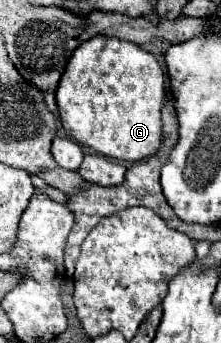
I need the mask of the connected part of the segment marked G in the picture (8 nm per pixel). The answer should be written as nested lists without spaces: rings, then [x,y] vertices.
[[[97,35],[71,55],[55,91],[65,133],[97,153],[119,161],[141,161],[161,147],[165,75],[157,59],[131,41]]]

